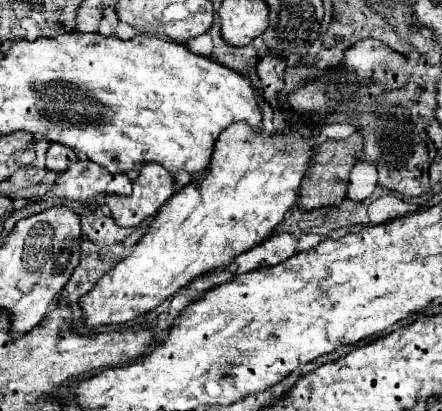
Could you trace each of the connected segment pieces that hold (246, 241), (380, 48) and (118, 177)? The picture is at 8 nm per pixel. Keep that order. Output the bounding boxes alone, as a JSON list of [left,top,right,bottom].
[[80,122,314,326],[344,40,408,80],[32,160,132,208]]

